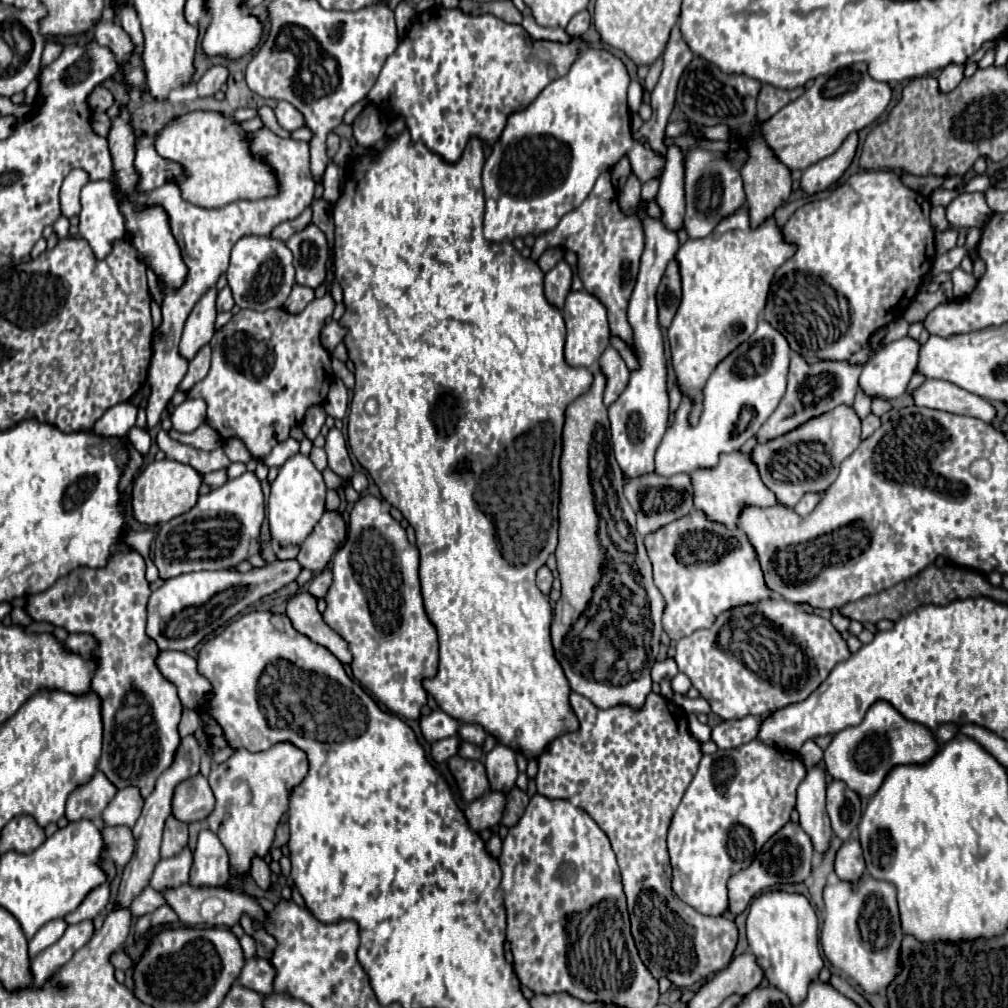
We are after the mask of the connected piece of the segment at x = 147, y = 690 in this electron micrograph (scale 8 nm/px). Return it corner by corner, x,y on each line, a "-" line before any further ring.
119,552
103,568
73,570
61,576
45,592
27,598
27,614
37,622
51,622
67,632
89,632
99,638
99,650
93,654
99,660
99,668
93,676
93,692
101,700
101,720
103,720
103,750
97,768
109,778
109,782
121,790
127,786
139,788
141,796
147,798
159,774
163,774
175,758
181,736
177,732
181,720
181,700
177,688
157,670
155,658
159,654
157,644
145,634
145,606
149,600
149,582
145,580
145,560
137,552

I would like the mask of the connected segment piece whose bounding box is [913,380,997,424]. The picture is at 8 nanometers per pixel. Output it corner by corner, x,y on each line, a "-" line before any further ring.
925,380
913,394
917,406
945,410
959,416
973,416
987,424
993,424
997,410
985,398
971,394
945,380

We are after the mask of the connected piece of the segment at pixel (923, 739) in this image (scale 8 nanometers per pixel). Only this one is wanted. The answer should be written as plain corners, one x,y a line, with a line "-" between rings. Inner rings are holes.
877,700
867,710
859,726
845,728
833,736
831,744
823,752
823,762
827,766
827,772
835,780
843,780
859,796
871,798
885,780
885,774
893,770
893,766
903,766
903,764
911,766
911,764
929,762
939,748
941,744
927,726
907,720
889,702

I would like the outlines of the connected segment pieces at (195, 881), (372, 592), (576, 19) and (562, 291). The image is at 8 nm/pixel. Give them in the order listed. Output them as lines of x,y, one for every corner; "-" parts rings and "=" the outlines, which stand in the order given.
201,830
197,848
193,852
193,866
189,874
191,886
225,886
229,882
229,858
219,838
211,830
=
363,496
359,498
359,502
353,506
351,510
351,516
349,516
349,534
347,534
347,540
345,544
335,552
333,556
333,566
331,566
331,572
333,572
333,584
325,596
325,602
327,602
327,608
323,612
323,622
335,630
347,644
349,644
349,650
353,654
353,660
351,660
351,670
353,670
353,676
355,680
365,688
369,690
377,702
381,702
387,710
391,710
393,714
401,716
401,718
407,718
407,720
415,720
421,716
421,708
425,706
427,702
427,692
423,688
423,680
425,678
433,678
437,674
437,650
439,650
439,644
437,644
437,634
435,634
435,628
433,624
429,622
427,614
425,614
425,608
423,608
423,598
421,598
421,586
419,586
419,550
409,544
407,540
407,534
405,530
401,528
401,524
397,520
393,520
393,516
389,512
383,510
381,506
381,500
375,498
375,496
=
583,10
583,12
579,12
579,14
575,14
575,16
571,18
571,22
567,24
565,32
567,32
569,36
581,36
581,34
589,28
589,24
591,24
591,16
589,16
587,10
=
561,260
553,270
545,274
545,298
551,306
563,308
563,302
571,290
571,268

